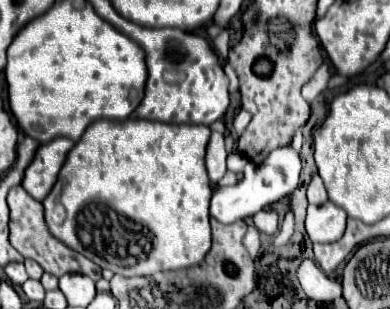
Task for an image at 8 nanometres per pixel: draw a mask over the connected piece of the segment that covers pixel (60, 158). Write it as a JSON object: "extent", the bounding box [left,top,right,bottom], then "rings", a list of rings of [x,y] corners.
{"extent":[23,137,73,201],"rings":[[[59,137],[55,141],[49,141],[41,145],[35,153],[35,159],[27,167],[25,179],[23,179],[23,189],[37,201],[43,201],[53,185],[57,183],[57,175],[63,167],[63,161],[67,159],[69,151],[73,149],[73,141],[67,137]]]}

